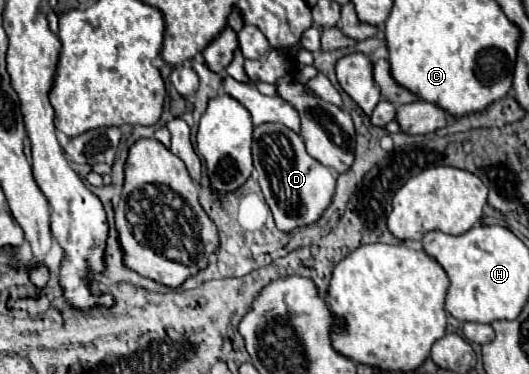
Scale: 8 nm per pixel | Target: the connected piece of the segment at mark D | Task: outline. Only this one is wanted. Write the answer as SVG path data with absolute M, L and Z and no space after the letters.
M264 123L254 127L252 157L254 169L258 171L258 183L280 231L288 233L294 227L314 223L328 207L334 195L336 177L328 167L306 153L302 137L292 129L282 123Z

